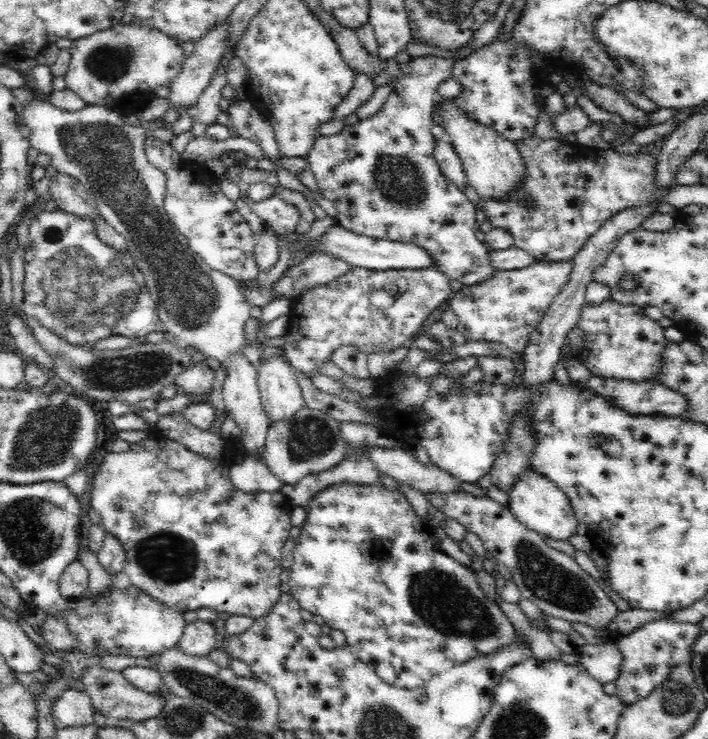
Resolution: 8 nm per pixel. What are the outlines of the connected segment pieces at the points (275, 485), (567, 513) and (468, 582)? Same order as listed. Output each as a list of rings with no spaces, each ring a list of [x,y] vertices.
[[[243,455],[230,466],[232,484],[244,493],[281,492],[283,482],[268,468],[264,459]]]
[[[527,470],[524,478],[514,482],[509,498],[508,508],[511,514],[528,530],[534,530],[545,538],[558,540],[558,542],[566,542],[572,536],[576,536],[579,522],[574,517],[568,497],[547,478]]]
[[[381,483],[372,486],[372,488],[360,488],[351,484],[342,484],[342,486],[326,488],[316,498],[312,498],[307,510],[309,511],[309,516],[302,526],[301,535],[297,538],[295,549],[293,550],[294,562],[287,568],[289,572],[288,583],[290,585],[288,593],[298,601],[302,610],[308,610],[312,615],[318,614],[318,616],[322,616],[325,624],[331,629],[342,630],[345,634],[343,650],[350,652],[354,658],[369,666],[386,684],[408,690],[423,687],[431,678],[438,676],[440,672],[468,662],[477,656],[496,652],[502,646],[510,646],[512,641],[524,639],[516,635],[514,628],[500,607],[486,598],[480,583],[478,583],[476,572],[470,566],[463,565],[434,546],[430,534],[432,528],[425,521],[416,517],[414,510],[405,500],[402,491],[392,493],[392,491],[384,489]]]

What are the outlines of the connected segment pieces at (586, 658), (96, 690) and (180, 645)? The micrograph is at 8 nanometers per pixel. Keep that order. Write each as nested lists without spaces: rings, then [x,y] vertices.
[[[615,640],[603,645],[586,645],[577,649],[577,655],[582,665],[588,669],[588,673],[600,684],[606,684],[620,676],[624,657]]]
[[[88,667],[83,670],[84,691],[91,698],[95,710],[102,716],[118,718],[118,720],[132,720],[134,722],[144,722],[148,718],[160,716],[164,708],[164,690],[156,690],[148,693],[142,691],[126,680],[120,671],[100,669],[98,667]]]
[[[196,620],[186,624],[182,636],[175,646],[180,653],[196,658],[208,656],[217,648],[216,629],[212,623]]]

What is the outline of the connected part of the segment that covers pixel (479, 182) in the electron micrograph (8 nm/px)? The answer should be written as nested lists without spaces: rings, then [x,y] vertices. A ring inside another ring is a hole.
[[[449,99],[442,106],[442,117],[444,117],[444,128],[453,140],[452,146],[462,161],[469,187],[483,200],[502,202],[508,198],[508,194],[518,192],[522,188],[522,180],[526,178],[527,169],[522,153],[515,144],[481,124],[468,120],[453,102],[449,102]]]

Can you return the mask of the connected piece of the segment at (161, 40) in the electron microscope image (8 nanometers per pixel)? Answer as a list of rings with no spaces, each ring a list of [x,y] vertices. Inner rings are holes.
[[[114,24],[107,30],[72,42],[69,51],[71,61],[65,74],[65,88],[76,92],[87,105],[104,108],[113,108],[119,101],[132,98],[135,94],[156,97],[158,88],[170,87],[187,59],[176,39],[142,24]]]

